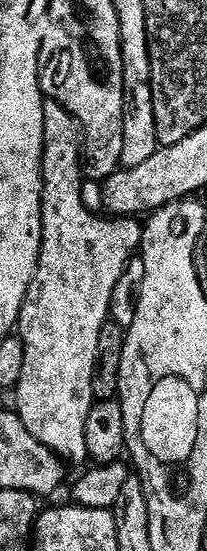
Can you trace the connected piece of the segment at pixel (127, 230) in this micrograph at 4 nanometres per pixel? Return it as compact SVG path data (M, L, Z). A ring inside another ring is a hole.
M47 100L42 148L42 250L16 326L17 336L24 343L24 371L16 390L16 412L24 427L63 462L85 466L86 424L88 411L96 400L94 368L98 366L100 331L110 317L112 291L116 291L116 283L120 283L130 258L139 252L144 225L133 217L107 219L90 211L81 198L83 182L78 179L78 172L81 174L83 169L84 134L78 120L59 101Z

